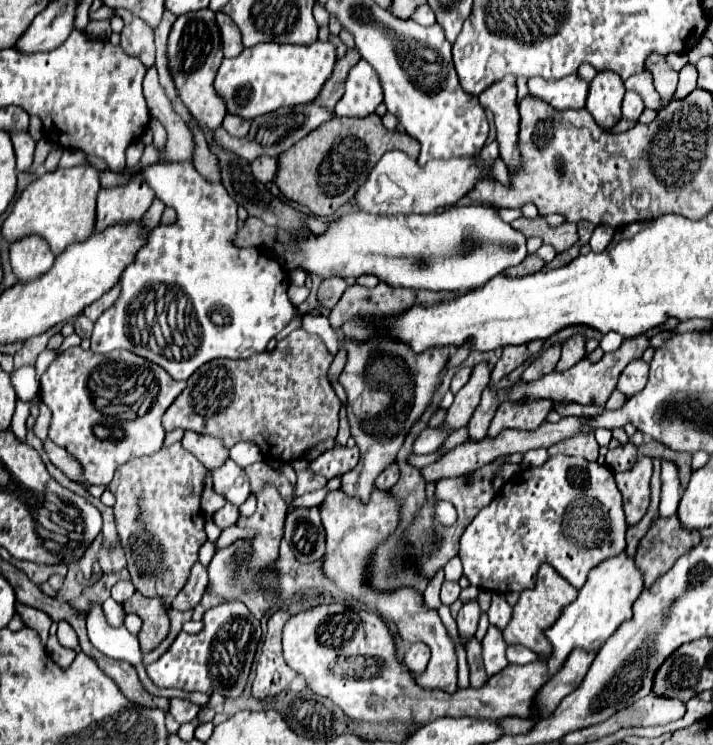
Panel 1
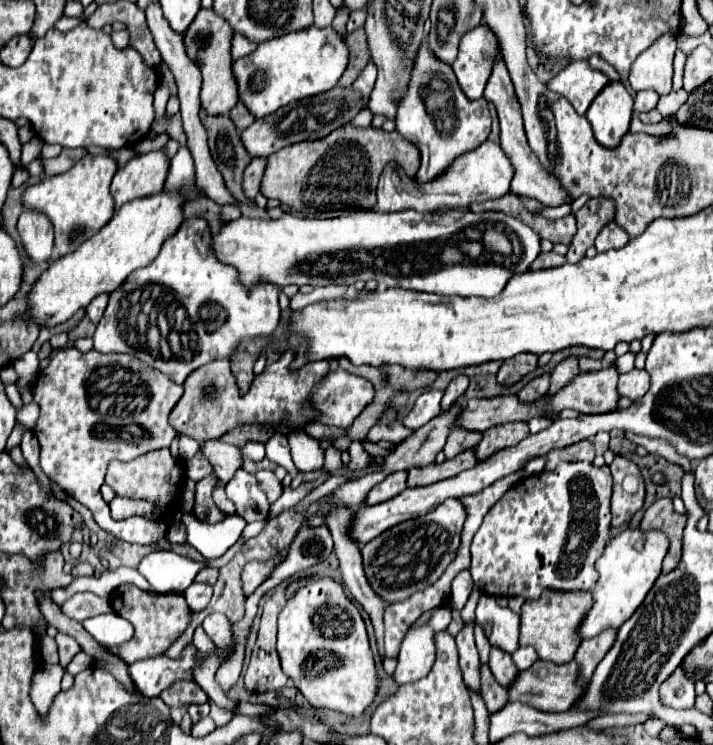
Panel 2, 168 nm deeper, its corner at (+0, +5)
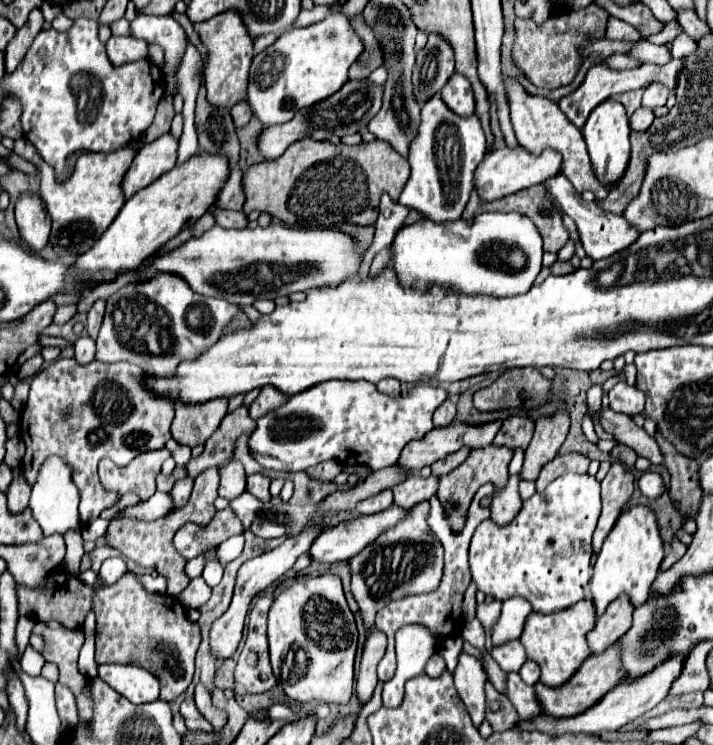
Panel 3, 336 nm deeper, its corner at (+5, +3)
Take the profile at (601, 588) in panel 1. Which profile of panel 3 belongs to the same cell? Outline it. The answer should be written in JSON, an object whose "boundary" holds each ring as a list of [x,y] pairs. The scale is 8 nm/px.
{"boundary":[[[634,505],[626,509],[618,517],[614,529],[608,533],[602,551],[596,555],[596,563],[592,567],[590,591],[594,597],[596,615],[600,617],[620,593],[628,593],[632,597],[634,607],[640,607],[648,597],[650,585],[658,575],[662,559],[664,559],[664,543],[660,537],[654,511],[646,505]]]}

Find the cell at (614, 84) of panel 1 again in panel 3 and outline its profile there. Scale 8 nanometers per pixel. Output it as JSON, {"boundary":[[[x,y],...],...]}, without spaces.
{"boundary":[[[612,99],[604,101],[590,113],[586,125],[582,127],[582,135],[588,147],[588,155],[596,179],[606,187],[614,187],[614,183],[622,179],[626,171],[626,163],[630,161],[630,123],[624,107]]]}

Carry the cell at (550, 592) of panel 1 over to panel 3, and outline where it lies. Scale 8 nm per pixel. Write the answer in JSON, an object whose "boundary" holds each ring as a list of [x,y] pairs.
{"boundary":[[[582,599],[574,607],[568,607],[550,615],[532,613],[528,617],[520,641],[526,647],[528,659],[534,659],[540,665],[542,669],[540,679],[546,687],[560,687],[562,683],[570,681],[574,671],[586,661],[586,657],[592,655],[586,643],[586,633],[592,631],[594,627],[596,627],[596,613],[590,599]]]}

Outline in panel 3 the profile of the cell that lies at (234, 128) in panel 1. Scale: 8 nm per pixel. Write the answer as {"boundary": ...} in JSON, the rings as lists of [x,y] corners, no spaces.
{"boundary":[[[246,101],[236,103],[236,105],[230,109],[230,113],[232,113],[234,125],[236,125],[238,129],[240,129],[240,127],[244,127],[244,125],[250,121],[250,117],[252,117],[252,109],[250,109],[250,105],[248,105]]]}

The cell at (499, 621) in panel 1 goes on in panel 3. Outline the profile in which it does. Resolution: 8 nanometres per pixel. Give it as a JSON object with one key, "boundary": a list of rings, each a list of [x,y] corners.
{"boundary":[[[514,641],[514,643],[506,643],[502,647],[494,647],[492,649],[492,657],[494,661],[502,667],[502,671],[510,673],[510,671],[520,671],[522,663],[526,663],[526,649],[522,647],[520,641]]]}

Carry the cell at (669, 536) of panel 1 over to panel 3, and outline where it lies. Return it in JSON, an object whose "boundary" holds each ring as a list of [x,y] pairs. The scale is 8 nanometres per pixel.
{"boundary":[[[674,539],[674,541],[672,541],[672,549],[670,549],[670,553],[664,557],[664,561],[662,561],[662,567],[660,567],[660,569],[662,569],[662,571],[670,569],[670,567],[672,567],[672,565],[674,565],[674,563],[684,555],[684,553],[686,553],[686,547],[684,547],[678,539]]]}

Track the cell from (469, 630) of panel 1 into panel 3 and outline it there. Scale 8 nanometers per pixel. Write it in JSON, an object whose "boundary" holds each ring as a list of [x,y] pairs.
{"boundary":[[[462,653],[458,659],[458,667],[454,673],[454,683],[458,689],[460,699],[464,701],[474,727],[480,727],[484,721],[484,683],[486,683],[486,673],[482,671],[482,665],[476,657]]]}

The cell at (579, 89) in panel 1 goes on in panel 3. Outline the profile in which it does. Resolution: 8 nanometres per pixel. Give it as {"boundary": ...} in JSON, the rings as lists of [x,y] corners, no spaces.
{"boundary":[[[674,59],[674,61],[670,61],[670,63],[662,65],[662,67],[660,67],[660,65],[644,63],[642,67],[638,67],[638,69],[630,69],[630,71],[618,71],[618,69],[610,69],[610,67],[604,65],[604,63],[598,63],[598,65],[590,67],[590,71],[588,71],[584,83],[582,83],[582,85],[572,93],[572,95],[564,97],[564,99],[558,103],[558,107],[562,109],[562,113],[570,119],[570,123],[572,123],[574,127],[582,129],[584,123],[586,123],[586,119],[588,119],[588,115],[592,113],[592,109],[598,107],[602,101],[610,99],[612,95],[642,89],[642,87],[646,87],[646,85],[652,83],[652,81],[664,83],[666,87],[674,89],[674,87],[676,87],[676,79],[678,79],[678,71],[682,69],[682,63],[684,63],[682,59]]]}

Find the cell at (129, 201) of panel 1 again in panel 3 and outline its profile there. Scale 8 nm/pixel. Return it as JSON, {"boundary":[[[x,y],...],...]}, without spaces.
{"boundary":[[[164,133],[156,141],[144,145],[138,155],[134,157],[122,189],[126,193],[126,199],[130,199],[136,191],[144,189],[146,185],[154,183],[160,175],[168,173],[176,165],[178,157],[178,139],[172,137],[172,133]]]}

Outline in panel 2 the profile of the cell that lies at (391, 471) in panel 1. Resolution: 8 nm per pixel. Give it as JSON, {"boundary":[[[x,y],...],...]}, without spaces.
{"boundary":[[[407,471],[391,473],[391,475],[387,475],[379,485],[375,485],[375,487],[367,493],[367,505],[383,503],[383,501],[399,495],[405,487],[407,487]]]}

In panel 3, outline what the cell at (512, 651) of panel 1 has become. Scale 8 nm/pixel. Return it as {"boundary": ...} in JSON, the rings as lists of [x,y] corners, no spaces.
{"boundary":[[[526,661],[520,669],[520,677],[526,685],[536,685],[540,681],[540,667],[534,661]]]}

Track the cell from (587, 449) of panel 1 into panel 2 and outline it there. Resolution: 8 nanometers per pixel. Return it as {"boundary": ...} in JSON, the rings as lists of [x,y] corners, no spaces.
{"boundary":[[[585,439],[579,441],[575,445],[563,447],[563,449],[553,449],[551,453],[547,453],[547,469],[555,469],[559,461],[593,461],[595,459],[595,445],[593,441]]]}

